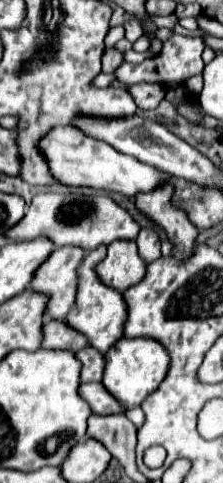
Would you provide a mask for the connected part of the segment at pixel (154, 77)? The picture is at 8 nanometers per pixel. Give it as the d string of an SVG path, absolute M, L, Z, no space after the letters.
M171 35L165 43L163 43L163 49L161 49L161 55L157 59L147 59L143 61L141 65L133 65L133 63L123 63L115 75L121 83L127 83L127 85L135 85L135 83L141 83L141 81L149 81L149 83L161 83L161 85L171 85L171 83L179 83L183 85L189 77L193 75L199 75L203 71L203 59L201 59L201 53L203 53L205 45L203 45L203 39L201 37L181 37L181 35Z

